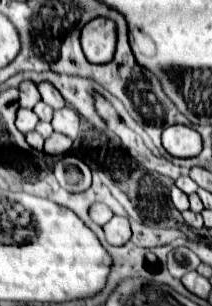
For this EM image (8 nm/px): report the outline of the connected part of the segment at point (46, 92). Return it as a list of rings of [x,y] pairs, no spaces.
[[[41,82],[37,88],[39,88],[39,92],[41,92],[43,102],[45,102],[45,104],[49,104],[51,108],[59,110],[59,108],[63,108],[63,106],[65,106],[63,96],[59,94],[59,90],[57,90],[53,84],[49,84],[49,82]]]

